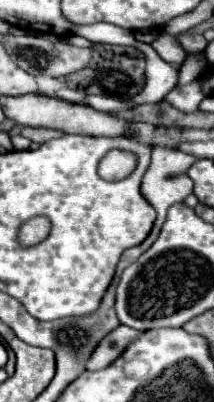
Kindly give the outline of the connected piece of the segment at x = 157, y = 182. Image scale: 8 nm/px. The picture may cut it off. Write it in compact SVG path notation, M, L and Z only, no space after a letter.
M154 146L152 148L152 164L148 168L148 172L144 174L142 180L142 194L144 198L154 206L154 210L158 212L158 218L154 222L154 228L150 232L150 236L144 240L144 244L152 244L156 240L156 236L160 234L160 228L166 220L166 212L170 206L184 202L184 198L192 192L192 180L188 178L186 170L196 162L196 158L192 154L186 154L178 148L166 148L166 146Z

